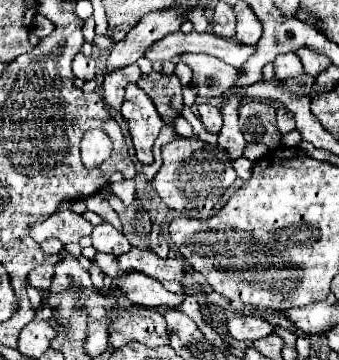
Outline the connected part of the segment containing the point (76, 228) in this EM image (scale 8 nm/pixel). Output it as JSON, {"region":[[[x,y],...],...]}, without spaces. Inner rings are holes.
{"region":[[[62,208],[46,222],[32,226],[30,234],[36,242],[44,242],[54,236],[62,244],[67,245],[70,242],[78,242],[82,236],[90,236],[92,224],[84,220],[80,214],[72,212],[70,208]]]}

